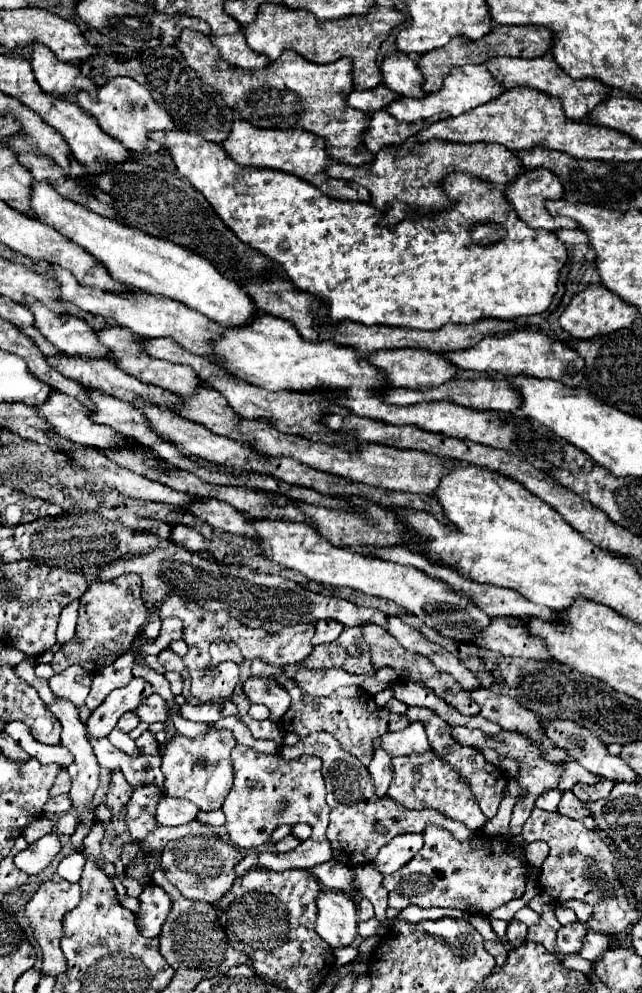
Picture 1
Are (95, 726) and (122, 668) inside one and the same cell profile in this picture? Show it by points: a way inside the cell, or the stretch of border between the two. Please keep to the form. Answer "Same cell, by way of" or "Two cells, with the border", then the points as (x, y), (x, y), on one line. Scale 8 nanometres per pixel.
Two cells, with the border (91, 712), (104, 702), (104, 698), (112, 690), (127, 686), (133, 677)

